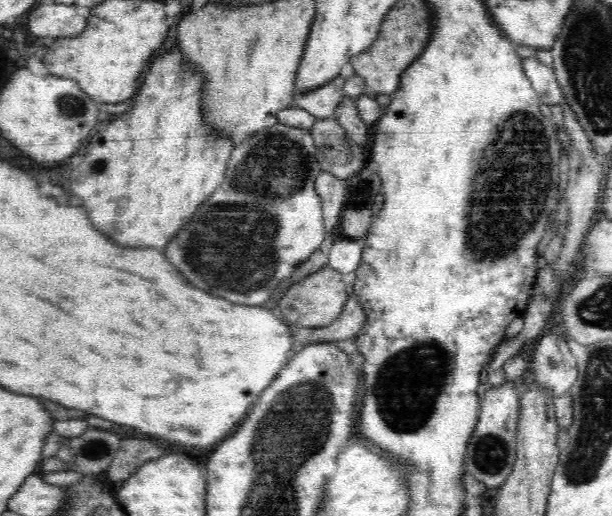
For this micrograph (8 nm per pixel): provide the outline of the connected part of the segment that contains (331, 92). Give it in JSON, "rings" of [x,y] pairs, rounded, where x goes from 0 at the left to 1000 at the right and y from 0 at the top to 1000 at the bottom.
{"rings":[[[554,145],[542,153],[538,163],[511,178],[498,178],[498,182],[480,182],[480,205],[502,213],[518,231],[547,229],[547,213],[554,205],[562,186],[562,163],[567,149]]]}

